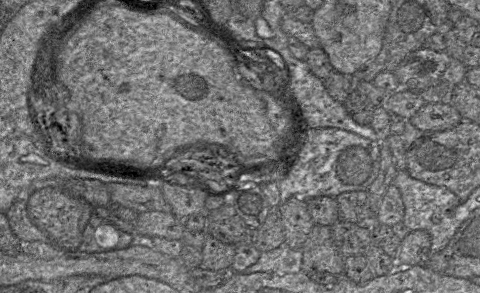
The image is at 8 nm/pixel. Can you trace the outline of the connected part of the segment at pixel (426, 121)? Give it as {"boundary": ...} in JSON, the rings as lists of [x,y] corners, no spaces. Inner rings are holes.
{"boundary":[[[426,103],[409,121],[423,131],[445,131],[454,128],[463,119],[451,104]]]}

